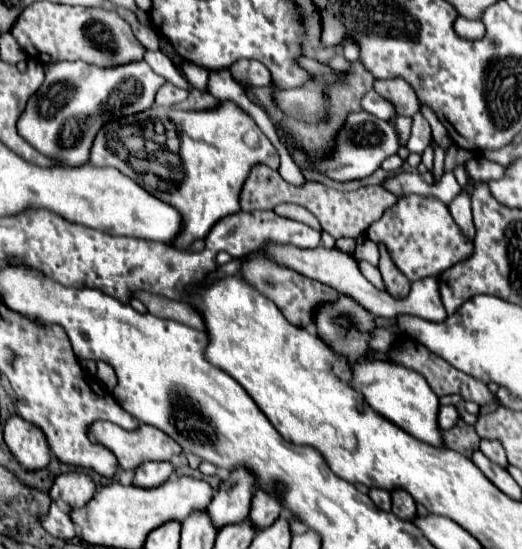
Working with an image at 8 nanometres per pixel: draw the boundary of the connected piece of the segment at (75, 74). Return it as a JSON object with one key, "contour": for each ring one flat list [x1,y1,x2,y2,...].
{"contour":[[145,60,119,68,97,68,85,62,53,62,45,66,45,82,39,88,39,98,37,94,29,98,17,122,17,132,47,158,65,166,81,166,89,160,89,148,101,124,149,110,163,84,165,78,155,74]]}

